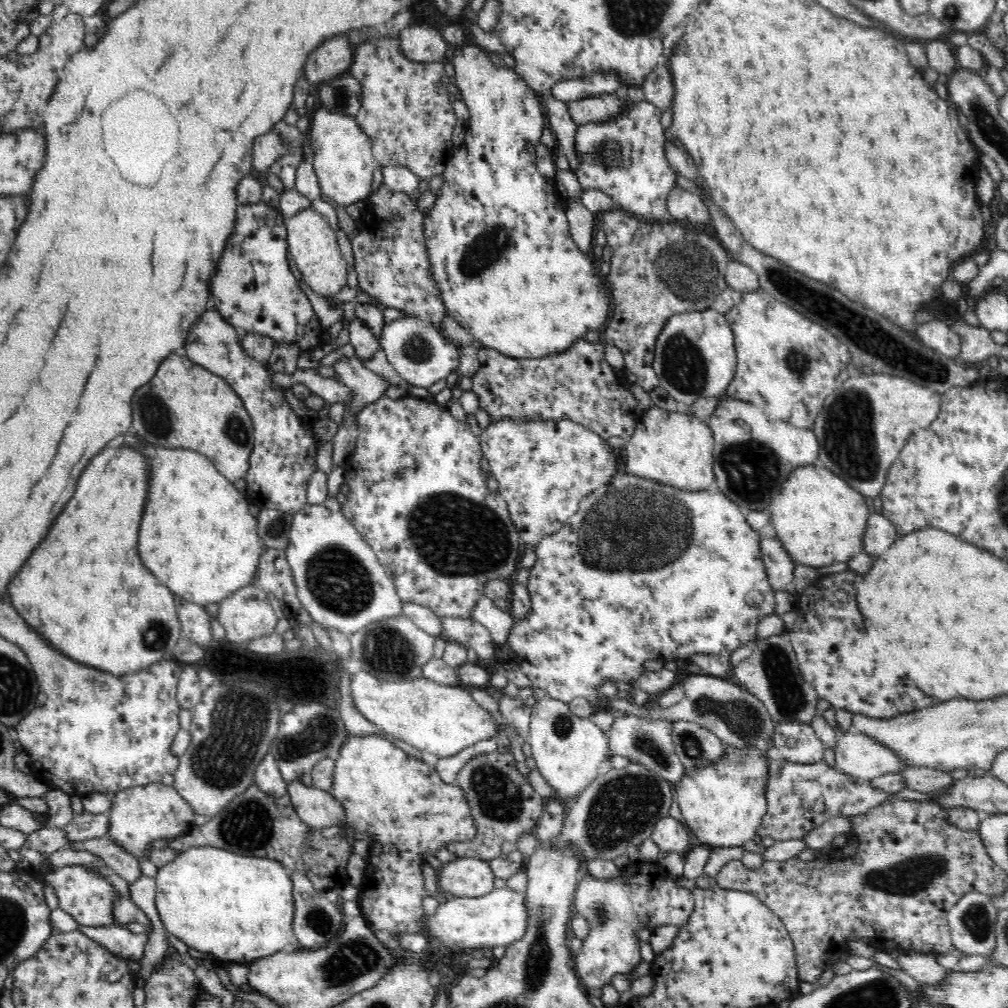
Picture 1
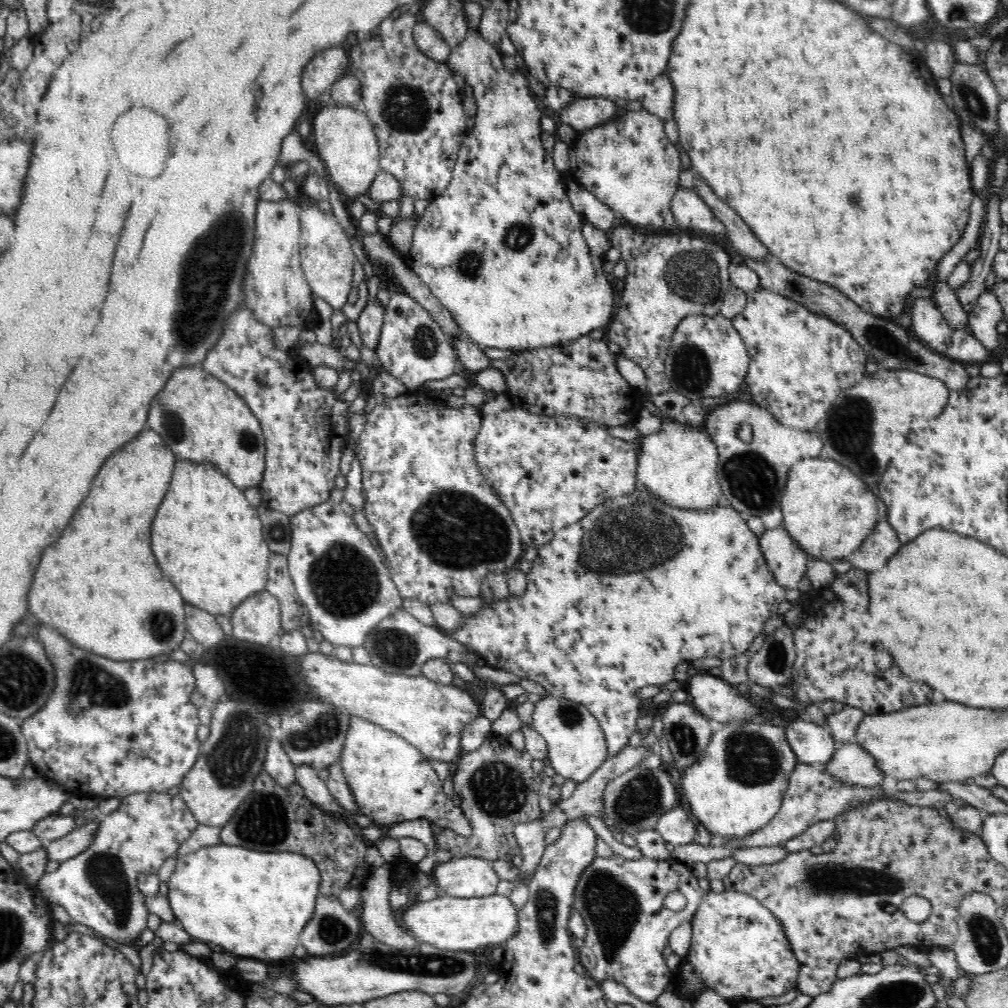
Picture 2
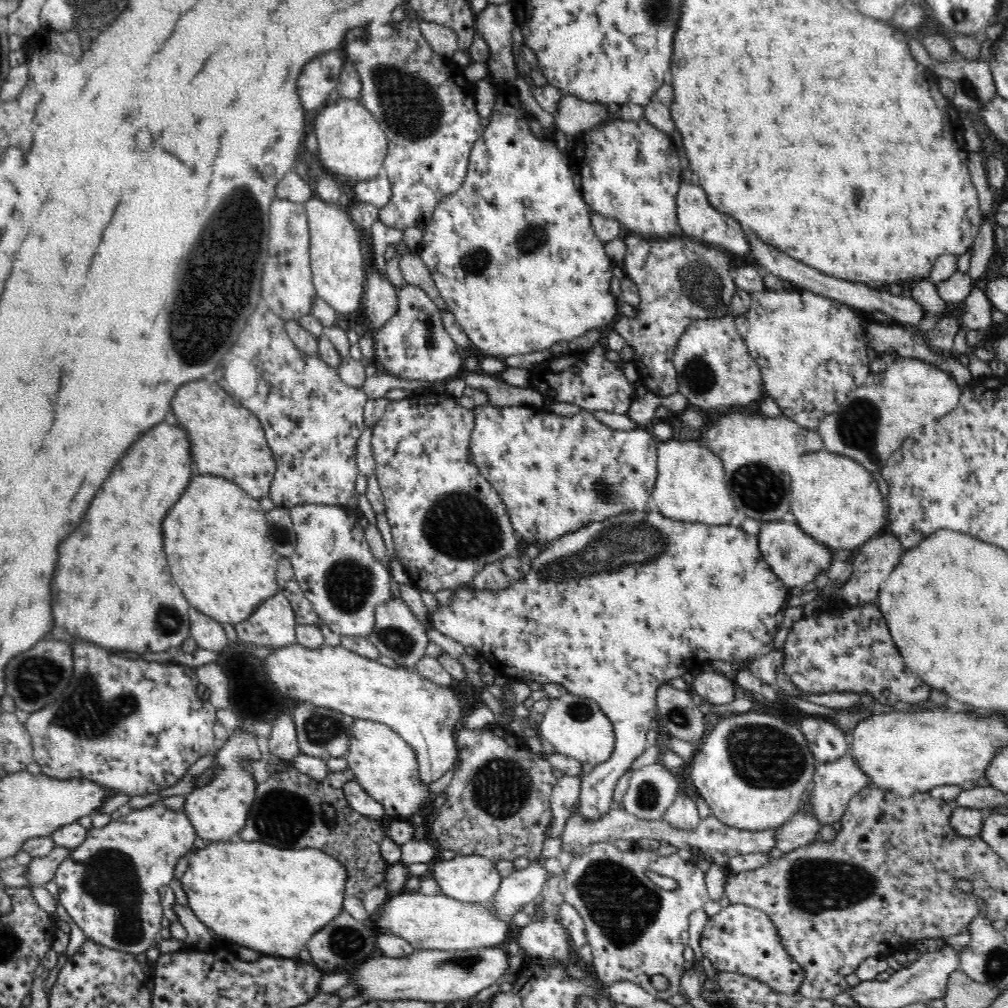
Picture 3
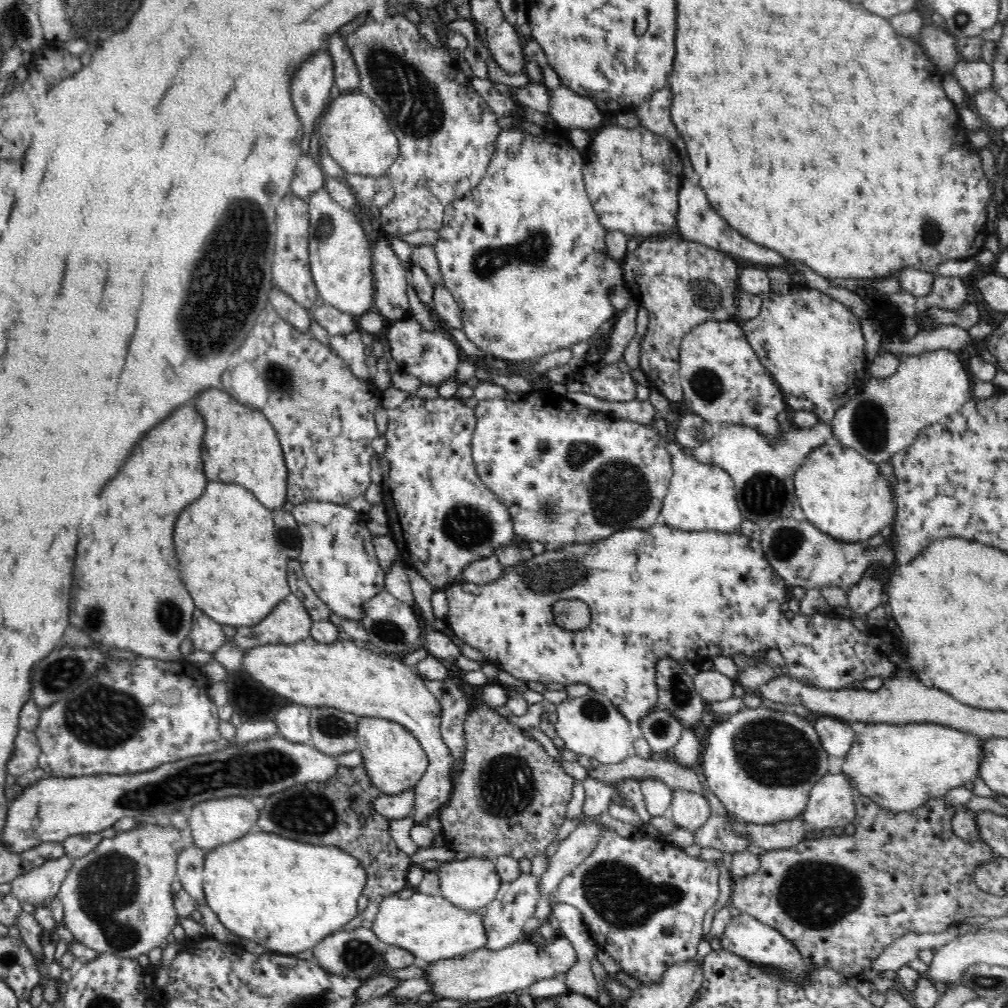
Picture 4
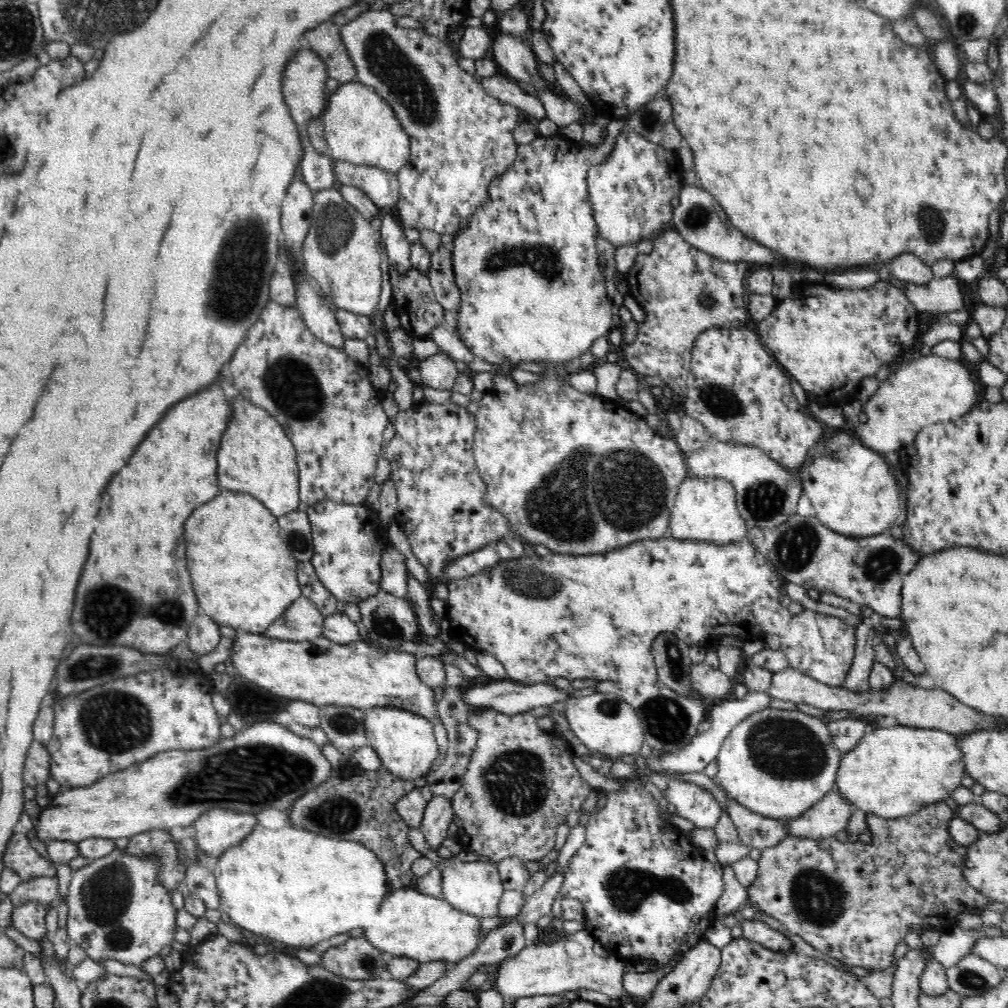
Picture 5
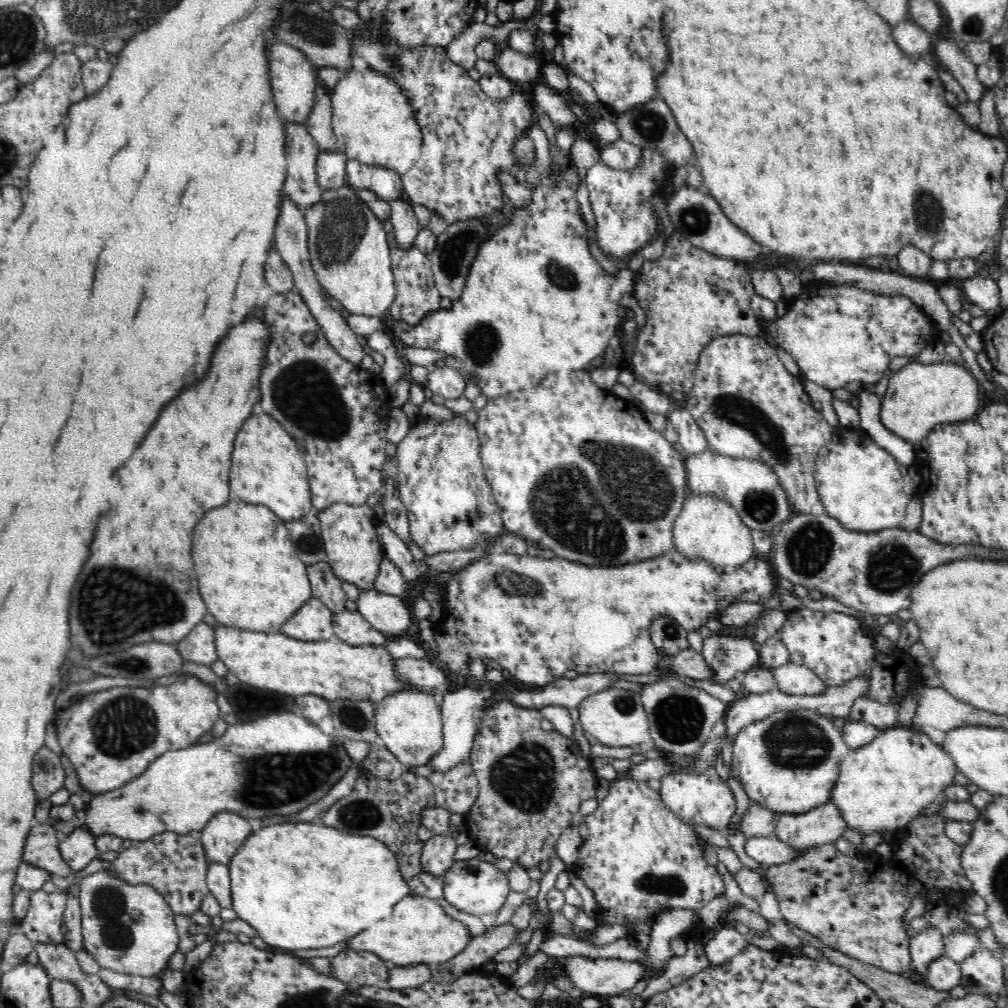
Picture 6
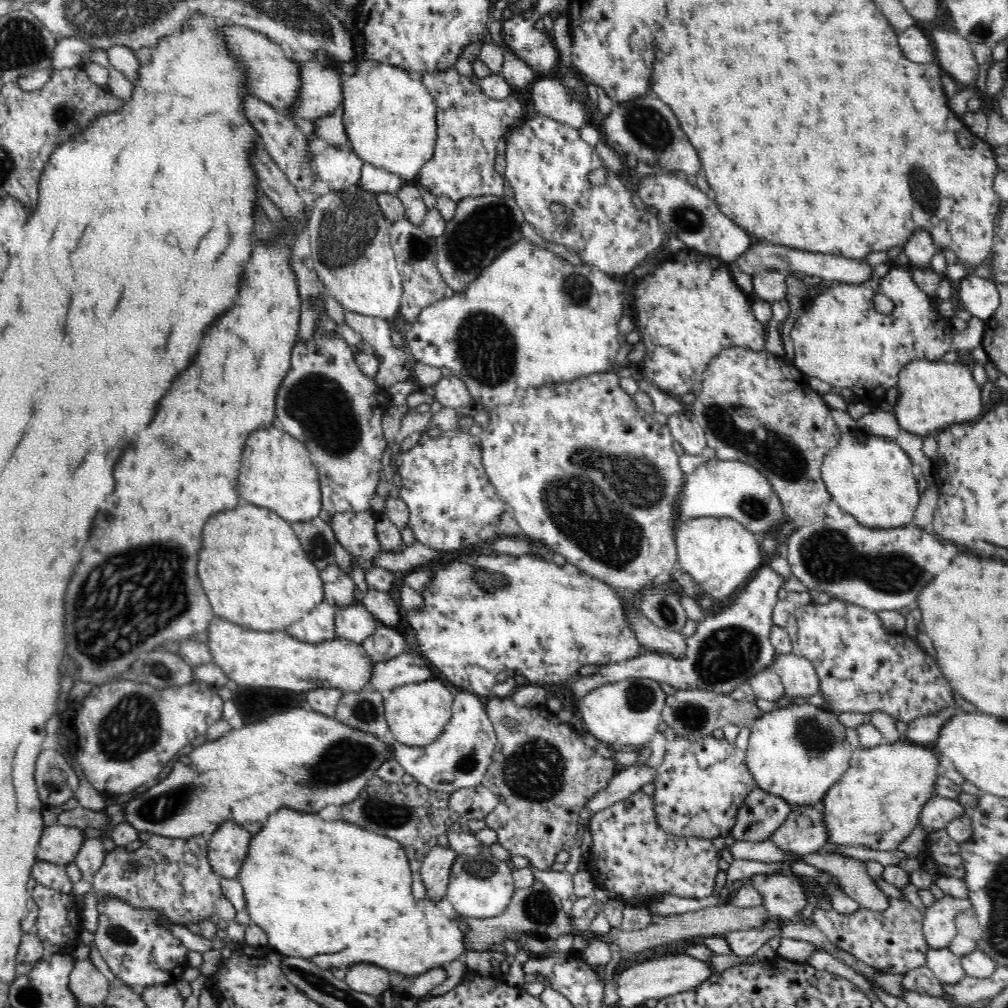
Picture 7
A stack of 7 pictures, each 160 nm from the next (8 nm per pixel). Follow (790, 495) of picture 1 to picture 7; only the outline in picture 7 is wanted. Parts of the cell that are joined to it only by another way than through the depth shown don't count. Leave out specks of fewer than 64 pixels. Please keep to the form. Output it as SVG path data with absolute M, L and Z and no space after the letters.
M856 427L827 452L820 475L832 501L844 512L852 514L864 527L885 529L912 524L920 502L914 471L911 458L898 444Z

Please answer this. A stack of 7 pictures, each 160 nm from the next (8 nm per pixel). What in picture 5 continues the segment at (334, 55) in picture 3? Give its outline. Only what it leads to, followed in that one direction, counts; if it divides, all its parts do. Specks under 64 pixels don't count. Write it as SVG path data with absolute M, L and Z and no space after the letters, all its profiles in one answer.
M307 47L300 49L286 63L282 75L282 92L294 122L303 129L312 119L320 118L326 106L326 79L329 77L324 61Z

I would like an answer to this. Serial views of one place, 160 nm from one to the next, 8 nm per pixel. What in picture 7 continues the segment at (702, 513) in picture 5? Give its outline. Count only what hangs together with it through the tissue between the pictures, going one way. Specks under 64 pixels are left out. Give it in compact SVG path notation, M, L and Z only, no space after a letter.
M698 518L679 520L675 527L677 566L690 575L713 600L726 602L741 593L746 583L762 567L757 534L744 528L733 518Z

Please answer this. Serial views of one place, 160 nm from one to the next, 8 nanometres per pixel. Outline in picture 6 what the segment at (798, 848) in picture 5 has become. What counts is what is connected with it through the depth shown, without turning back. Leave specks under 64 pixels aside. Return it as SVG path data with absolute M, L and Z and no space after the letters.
M938 812L938 814L934 814L932 816L918 816L913 821L912 825L906 826L902 832L896 834L897 844L896 846L894 845L895 850L892 852L892 858L888 858L888 860L880 857L874 850L869 851L869 853L865 855L844 855L842 852L836 849L834 843L820 844L818 846L812 846L812 848L795 848L794 846L794 849L798 849L798 858L796 858L796 860L790 860L790 862L786 862L786 864L772 864L772 866L769 866L765 872L767 875L767 882L773 886L773 890L775 890L775 893L778 897L778 905L780 905L782 918L784 918L788 924L796 925L796 927L802 929L802 931L808 932L810 935L818 937L819 940L822 940L823 944L826 944L827 946L842 952L843 955L848 955L848 957L859 960L860 962L871 964L875 967L885 970L886 972L896 974L908 969L910 967L911 938L906 934L904 923L902 923L902 916L904 916L904 914L906 914L906 910L910 908L912 899L916 898L916 896L920 896L920 894L925 894L927 897L927 903L946 904L949 908L948 894L946 894L946 896L942 896L942 892L940 892L942 888L944 888L944 890L952 890L952 894L956 894L956 896L973 892L972 883L967 879L967 876L965 875L964 869L961 865L961 845L956 844L945 833L946 822L947 819L942 816L942 812Z

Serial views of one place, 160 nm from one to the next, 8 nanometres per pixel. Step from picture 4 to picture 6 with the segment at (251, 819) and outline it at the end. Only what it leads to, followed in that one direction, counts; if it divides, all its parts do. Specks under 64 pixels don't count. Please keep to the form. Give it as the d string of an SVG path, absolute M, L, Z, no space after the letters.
M222 812L206 822L200 841L209 862L228 865L252 833L252 826L246 818Z

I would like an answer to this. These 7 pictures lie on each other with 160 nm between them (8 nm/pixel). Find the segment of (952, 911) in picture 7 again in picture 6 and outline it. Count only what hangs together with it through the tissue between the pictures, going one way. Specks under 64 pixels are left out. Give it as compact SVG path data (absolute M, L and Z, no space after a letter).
M929 926L925 931L917 932L910 940L910 969L914 969L916 975L927 976L928 965L944 955L944 935L936 927Z

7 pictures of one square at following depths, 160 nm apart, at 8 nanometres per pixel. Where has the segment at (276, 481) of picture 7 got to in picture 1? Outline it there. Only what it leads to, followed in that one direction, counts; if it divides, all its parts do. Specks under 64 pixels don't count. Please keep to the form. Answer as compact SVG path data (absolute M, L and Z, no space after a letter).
M168 356L148 386L142 386L132 398L134 422L132 428L145 442L160 448L189 448L203 454L230 482L244 479L250 468L254 448L254 425L238 393L221 377L206 370L188 356Z

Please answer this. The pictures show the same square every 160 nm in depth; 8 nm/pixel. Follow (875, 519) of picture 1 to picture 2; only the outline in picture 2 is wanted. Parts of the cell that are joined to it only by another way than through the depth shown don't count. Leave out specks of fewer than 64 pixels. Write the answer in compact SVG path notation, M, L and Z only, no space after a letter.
M878 519L874 530L864 539L864 542L851 554L848 561L853 568L872 573L882 568L894 552L898 552L901 546L899 536L892 525L884 520Z

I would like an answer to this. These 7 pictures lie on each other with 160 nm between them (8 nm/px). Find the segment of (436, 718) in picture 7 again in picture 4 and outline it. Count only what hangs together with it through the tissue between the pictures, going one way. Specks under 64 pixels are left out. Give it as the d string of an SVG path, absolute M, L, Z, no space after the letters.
M360 717L356 726L357 749L363 756L362 765L382 794L394 796L420 782L428 770L428 755L412 732L392 720L380 718Z

